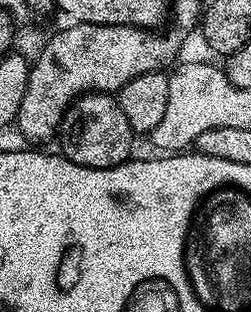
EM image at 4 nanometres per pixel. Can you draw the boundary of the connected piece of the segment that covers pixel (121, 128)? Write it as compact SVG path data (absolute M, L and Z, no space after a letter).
M82 93L65 111L58 130L59 152L74 163L91 169L113 169L133 156L134 134L119 100L110 93Z

